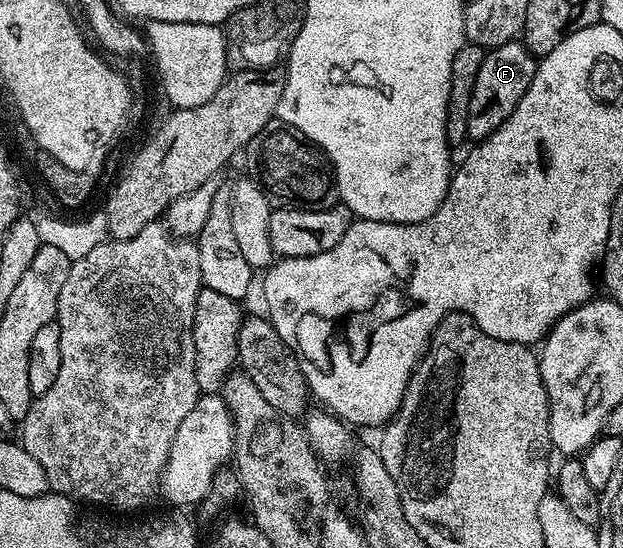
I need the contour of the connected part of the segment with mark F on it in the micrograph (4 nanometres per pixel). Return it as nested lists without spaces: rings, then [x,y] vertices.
[[[514,39],[496,45],[488,50],[483,59],[483,67],[479,67],[479,75],[475,79],[475,91],[471,91],[471,107],[467,107],[466,138],[476,143],[490,137],[515,111],[519,99],[523,99],[523,91],[531,87],[531,79],[535,79],[538,58],[534,57],[520,40]]]

